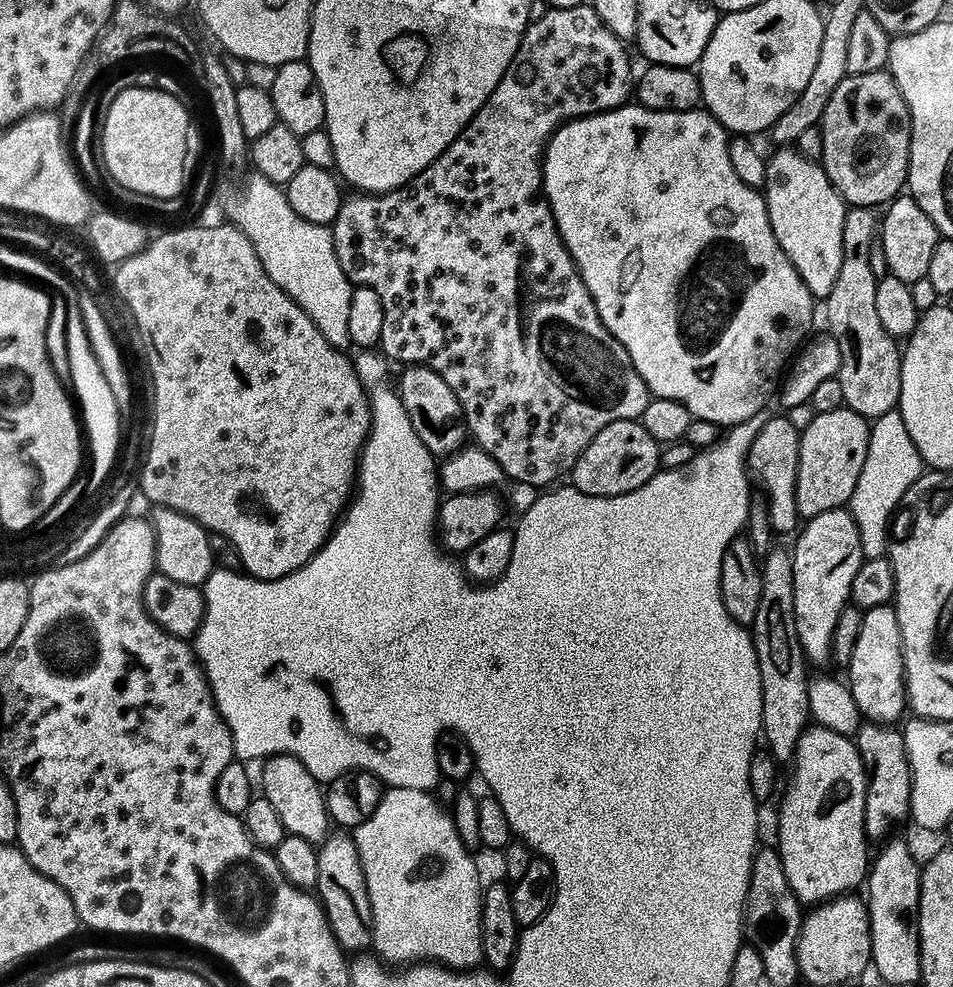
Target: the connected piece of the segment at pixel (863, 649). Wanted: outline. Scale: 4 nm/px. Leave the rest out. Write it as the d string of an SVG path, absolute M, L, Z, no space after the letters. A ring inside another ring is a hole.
M891 603L874 606L863 613L861 630L854 642L852 660L846 667L846 673L846 683L865 721L892 726L906 712L902 634L898 630L896 610Z

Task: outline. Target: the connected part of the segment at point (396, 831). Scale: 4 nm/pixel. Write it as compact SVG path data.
M388 788L373 813L354 829L372 907L371 947L385 965L435 962L446 968L472 970L484 955L480 941L480 872L472 861L473 853L459 838L451 815L442 809L431 791Z

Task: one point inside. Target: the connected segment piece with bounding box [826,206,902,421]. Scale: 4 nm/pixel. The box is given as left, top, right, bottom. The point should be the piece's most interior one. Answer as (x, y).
(869, 358)

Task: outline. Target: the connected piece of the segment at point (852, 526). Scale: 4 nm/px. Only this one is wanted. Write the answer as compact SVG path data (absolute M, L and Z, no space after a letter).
M842 507L811 517L795 533L794 539L796 545L790 548L790 555L794 566L794 614L798 638L805 661L813 665L828 664L834 626L838 616L850 604L854 574L858 574L866 559L862 538L851 511Z

